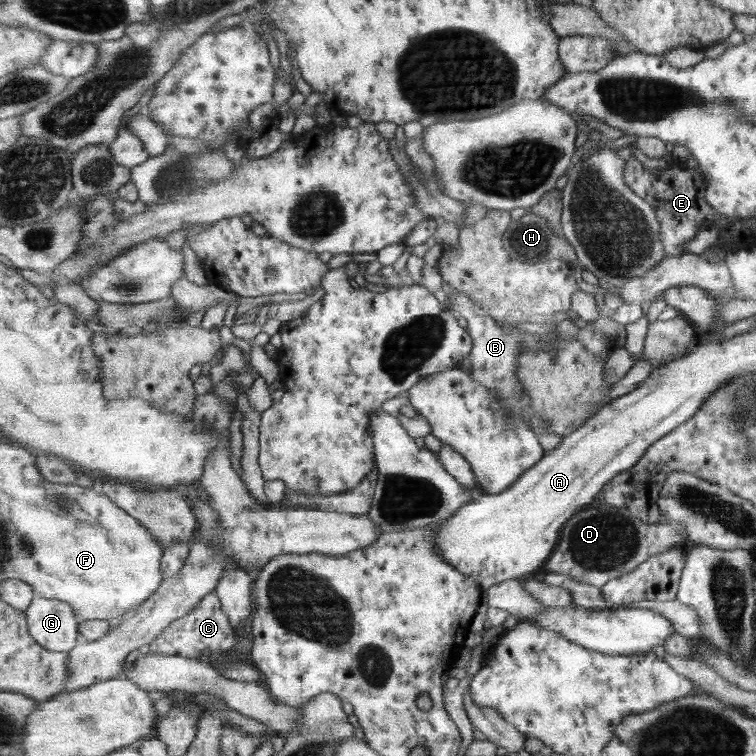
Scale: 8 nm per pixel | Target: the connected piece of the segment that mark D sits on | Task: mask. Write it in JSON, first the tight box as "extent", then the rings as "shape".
{"extent":[545,504,687,588],"shape":[[[599,504],[597,508],[577,511],[568,520],[559,544],[545,564],[545,571],[603,588],[610,580],[634,572],[649,557],[665,552],[667,548],[686,545],[687,532],[679,524],[661,521],[649,526],[628,508]]]}

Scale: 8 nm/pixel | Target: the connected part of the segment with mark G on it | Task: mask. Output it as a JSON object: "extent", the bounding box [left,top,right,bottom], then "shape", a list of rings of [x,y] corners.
{"extent":[25,596,81,653],"shape":[[[36,596],[25,611],[29,632],[40,645],[68,653],[77,646],[81,622],[69,604]]]}

